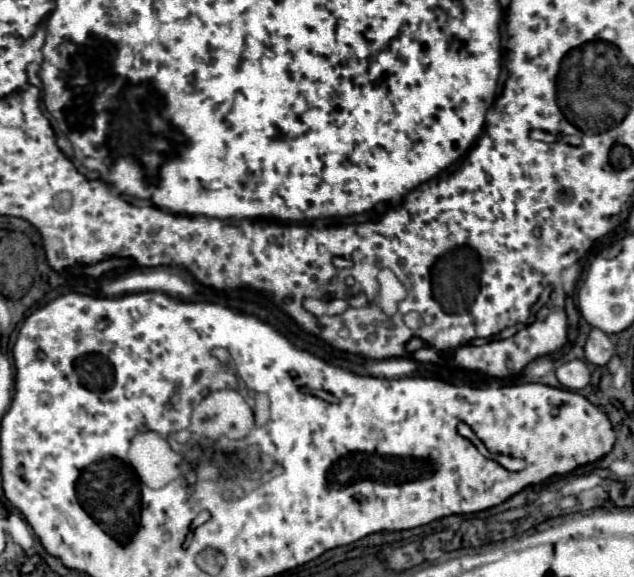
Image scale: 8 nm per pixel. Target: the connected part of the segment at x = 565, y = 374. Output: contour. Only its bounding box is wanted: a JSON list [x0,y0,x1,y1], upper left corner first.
[556,361,590,391]

